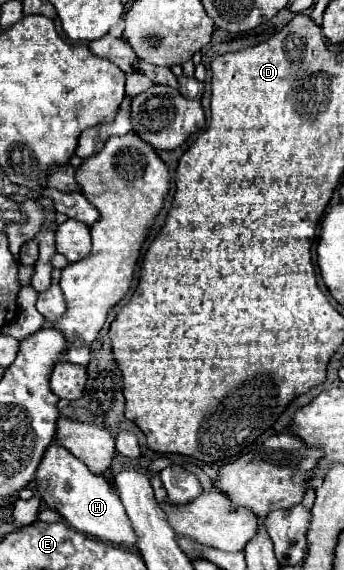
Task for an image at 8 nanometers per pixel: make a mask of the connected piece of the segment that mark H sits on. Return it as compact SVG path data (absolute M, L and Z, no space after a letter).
M56 440L46 448L46 454L42 456L36 472L36 490L52 510L56 510L72 528L80 530L82 534L110 544L130 548L136 546L136 534L128 522L118 494L110 490L110 484L102 476L94 476L74 454L56 444Z

